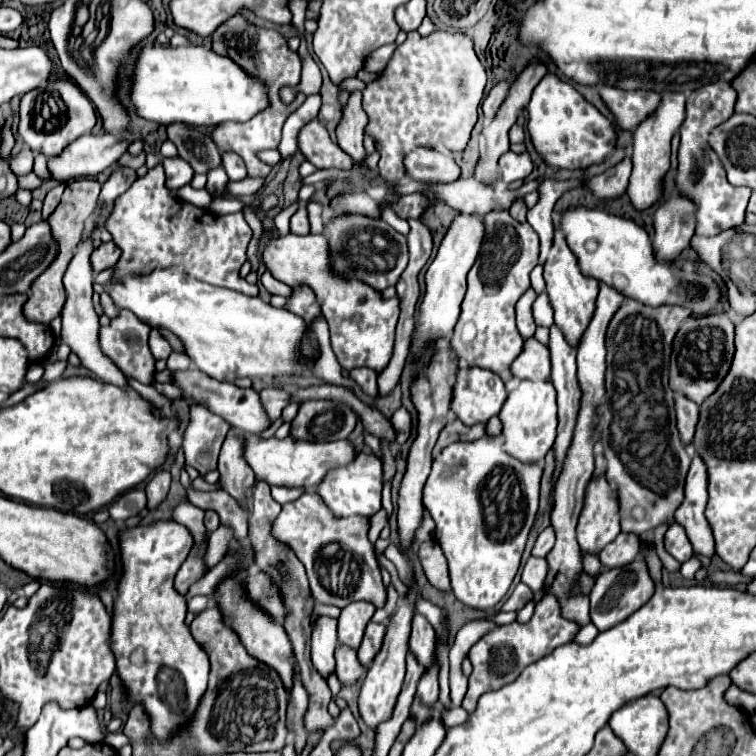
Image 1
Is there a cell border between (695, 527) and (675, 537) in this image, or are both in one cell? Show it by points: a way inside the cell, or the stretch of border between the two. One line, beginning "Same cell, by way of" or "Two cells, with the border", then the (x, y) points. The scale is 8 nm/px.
Two cells, with the border (673, 522), (679, 523), (685, 529), (686, 535), (688, 536), (688, 539), (690, 540), (692, 547), (694, 548), (695, 554)

